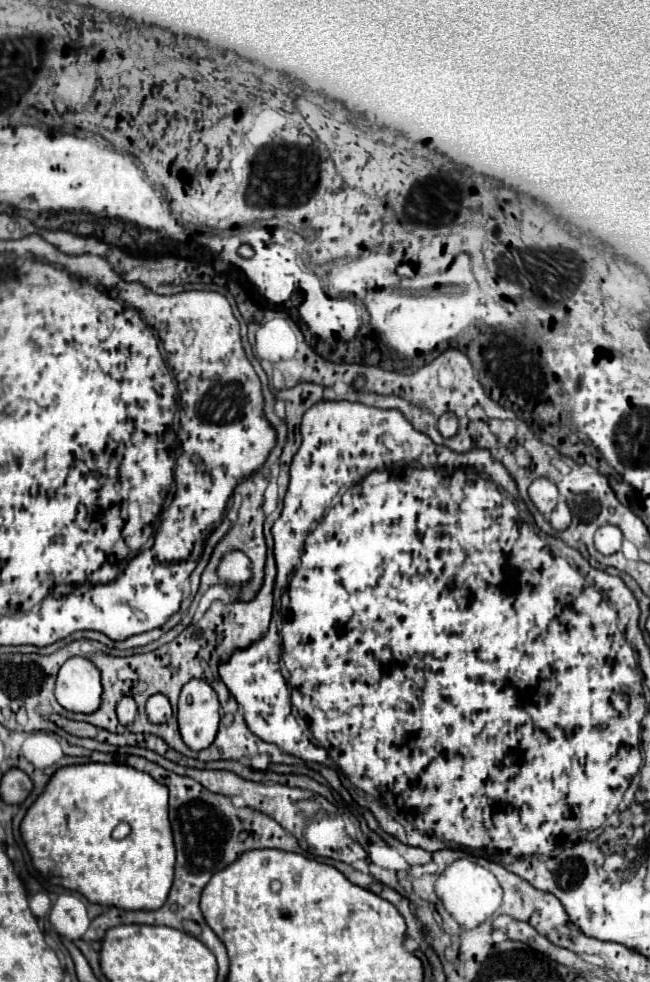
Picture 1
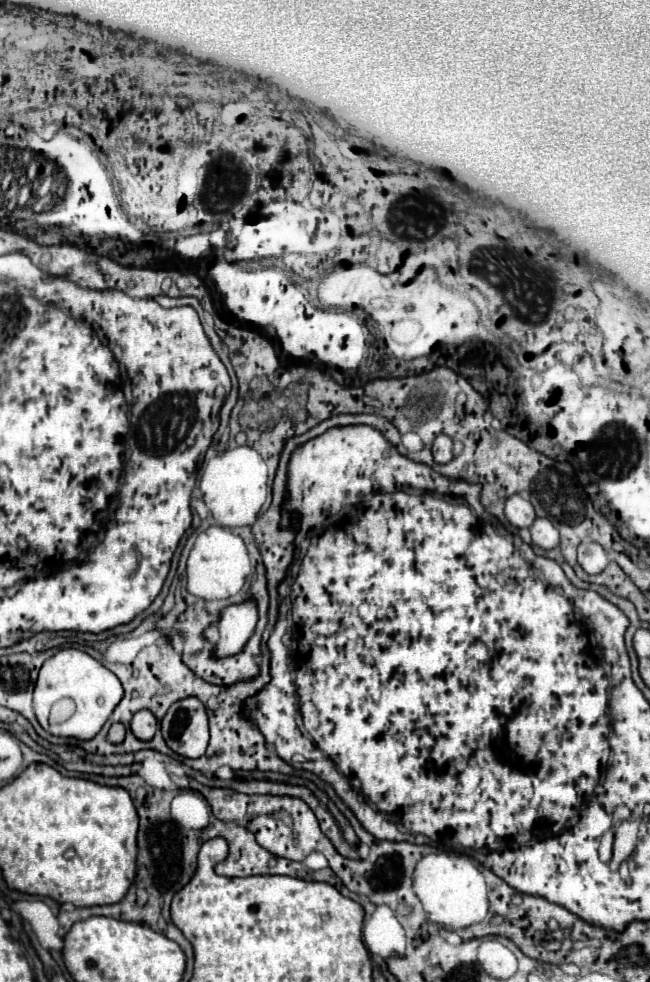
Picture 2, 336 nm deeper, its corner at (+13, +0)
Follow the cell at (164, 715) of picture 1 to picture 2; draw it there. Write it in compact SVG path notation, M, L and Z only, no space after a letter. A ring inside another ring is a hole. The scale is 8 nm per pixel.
M148 710L136 712L132 722L130 722L130 730L138 740L150 740L154 736L154 732L156 732L156 726L158 726L158 720Z

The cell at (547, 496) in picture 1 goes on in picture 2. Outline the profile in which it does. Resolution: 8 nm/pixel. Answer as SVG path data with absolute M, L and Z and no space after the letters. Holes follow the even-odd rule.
M518 494L508 496L504 514L506 514L508 522L516 528L528 528L536 518L536 512L534 512L532 504L528 500L524 500L522 496L518 496Z

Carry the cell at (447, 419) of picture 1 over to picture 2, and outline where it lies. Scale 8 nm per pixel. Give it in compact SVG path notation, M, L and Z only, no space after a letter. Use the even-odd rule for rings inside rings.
M436 436L434 444L432 444L432 454L434 454L434 460L438 464L446 464L452 460L452 438L450 436Z

